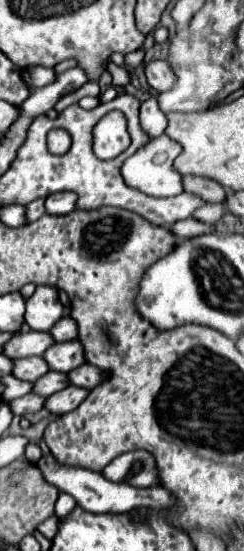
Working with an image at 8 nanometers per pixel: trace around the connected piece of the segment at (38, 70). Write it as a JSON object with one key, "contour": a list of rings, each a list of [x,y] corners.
{"contour":[[[33,66],[29,70],[25,70],[25,82],[31,88],[43,88],[47,84],[51,84],[51,80],[57,78],[53,68],[43,68],[43,66]]]}

